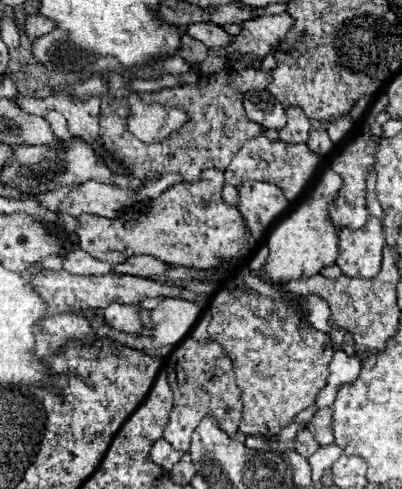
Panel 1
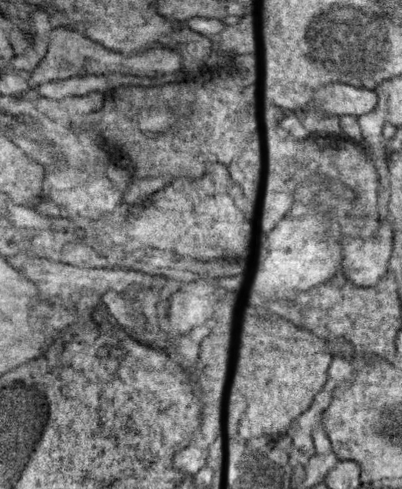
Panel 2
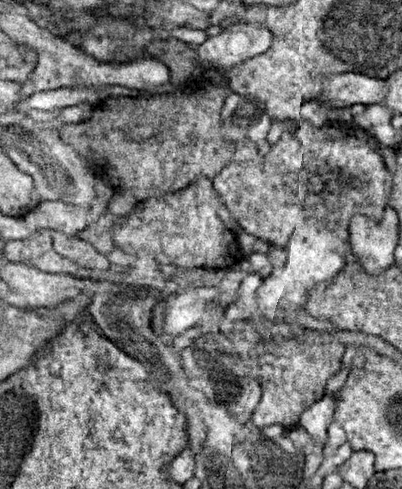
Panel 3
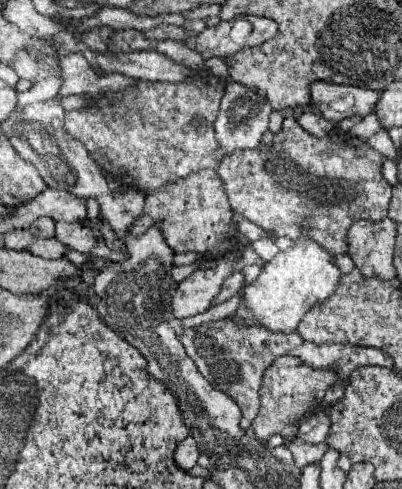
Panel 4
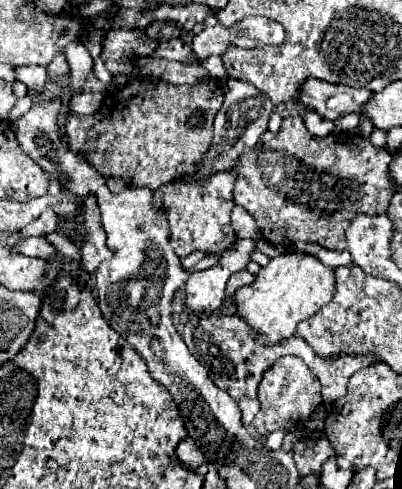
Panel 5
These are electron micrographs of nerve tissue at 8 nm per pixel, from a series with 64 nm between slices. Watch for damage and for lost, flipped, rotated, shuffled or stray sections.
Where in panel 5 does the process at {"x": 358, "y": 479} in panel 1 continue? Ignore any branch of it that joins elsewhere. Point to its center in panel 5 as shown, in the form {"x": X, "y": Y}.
{"x": 363, "y": 481}

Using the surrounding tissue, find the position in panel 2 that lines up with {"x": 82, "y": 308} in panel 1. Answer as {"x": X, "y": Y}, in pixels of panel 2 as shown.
{"x": 87, "y": 304}

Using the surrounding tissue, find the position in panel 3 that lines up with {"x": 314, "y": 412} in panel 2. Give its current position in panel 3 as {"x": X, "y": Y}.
{"x": 327, "y": 401}

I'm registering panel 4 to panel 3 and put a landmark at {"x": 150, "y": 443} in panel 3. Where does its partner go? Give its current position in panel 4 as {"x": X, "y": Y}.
{"x": 151, "y": 431}

